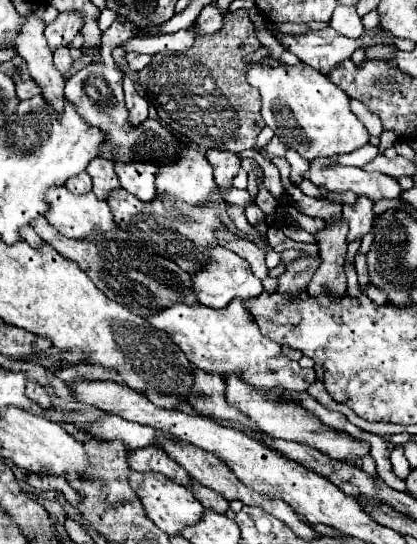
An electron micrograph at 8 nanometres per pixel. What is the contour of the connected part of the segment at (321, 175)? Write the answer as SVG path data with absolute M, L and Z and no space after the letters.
M313 159L309 161L309 171L303 173L313 185L323 187L327 193L345 193L353 191L355 195L367 195L373 201L379 199L397 199L401 197L401 187L397 179L367 173L359 167L347 167L341 163L333 163L335 159Z

